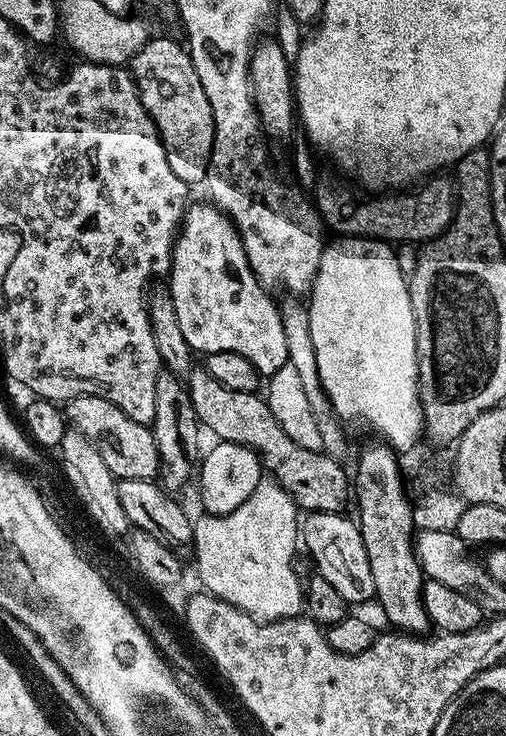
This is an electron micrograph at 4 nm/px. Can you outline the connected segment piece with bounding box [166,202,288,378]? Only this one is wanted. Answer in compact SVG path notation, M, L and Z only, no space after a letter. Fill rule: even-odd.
M196 202L189 203L183 221L180 225L180 231L176 238L176 243L172 246L172 266L167 273L166 281L168 280L167 295L174 302L174 310L178 310L178 327L182 329L182 334L186 338L186 342L191 346L193 353L207 354L210 352L229 352L230 354L242 354L242 358L246 358L246 362L250 362L257 371L260 372L261 377L269 378L274 375L279 367L288 363L288 351L286 350L286 330L282 330L282 318L280 317L280 309L277 301L272 301L269 293L258 282L256 276L250 270L246 252L240 241L240 233L233 227L231 220L224 215L223 212L214 207L210 202L203 202L204 204L196 204Z

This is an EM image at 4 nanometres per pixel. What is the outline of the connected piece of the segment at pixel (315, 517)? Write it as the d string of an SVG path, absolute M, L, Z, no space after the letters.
M309 512L302 520L302 544L308 547L311 563L315 571L338 590L338 594L349 605L364 604L375 597L374 574L370 574L370 558L366 558L366 546L362 542L360 525L355 519L347 520L347 515L339 512Z

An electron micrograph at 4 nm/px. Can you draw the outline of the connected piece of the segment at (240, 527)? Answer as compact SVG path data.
M264 478L261 479L260 485L256 487L254 490L254 494L250 494L250 498L246 498L246 502L242 502L242 506L238 506L238 510L230 510L230 514L226 514L225 516L209 516L207 514L201 515L201 520L199 521L198 519L193 523L192 525L192 542L191 542L191 547L193 549L196 548L196 572L198 575L200 575L200 580L202 583L202 588L203 591L209 592L211 596L217 596L218 598L222 598L226 602L230 602L232 605L235 606L238 610L242 610L246 614L250 614L251 616L254 617L255 620L261 621L261 622L267 622L269 620L290 620L296 617L299 617L301 615L302 609L305 607L305 593L303 592L302 589L302 580L299 575L297 575L295 566L293 564L293 561L297 559L298 553L296 553L296 544L298 548L298 516L296 520L296 515L298 515L298 509L296 506L296 503L288 496L287 490L283 488L282 485L277 484L275 480L271 478Z

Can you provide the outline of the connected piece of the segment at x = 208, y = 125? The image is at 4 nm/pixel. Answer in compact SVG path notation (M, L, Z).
M168 36L149 38L146 46L130 62L132 81L140 95L140 101L152 119L151 125L160 135L160 141L170 162L170 170L189 186L203 181L208 175L208 163L214 146L214 114L210 110L210 98L198 82L194 62L187 47Z

